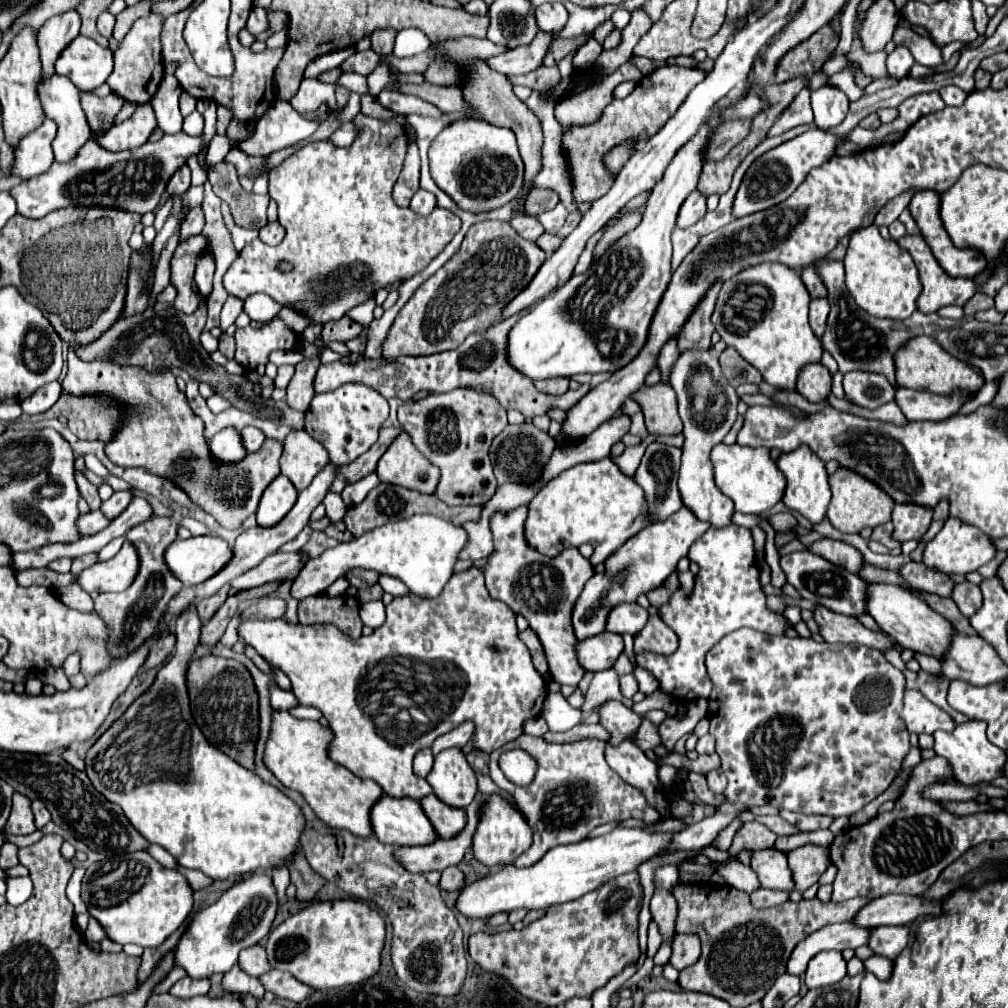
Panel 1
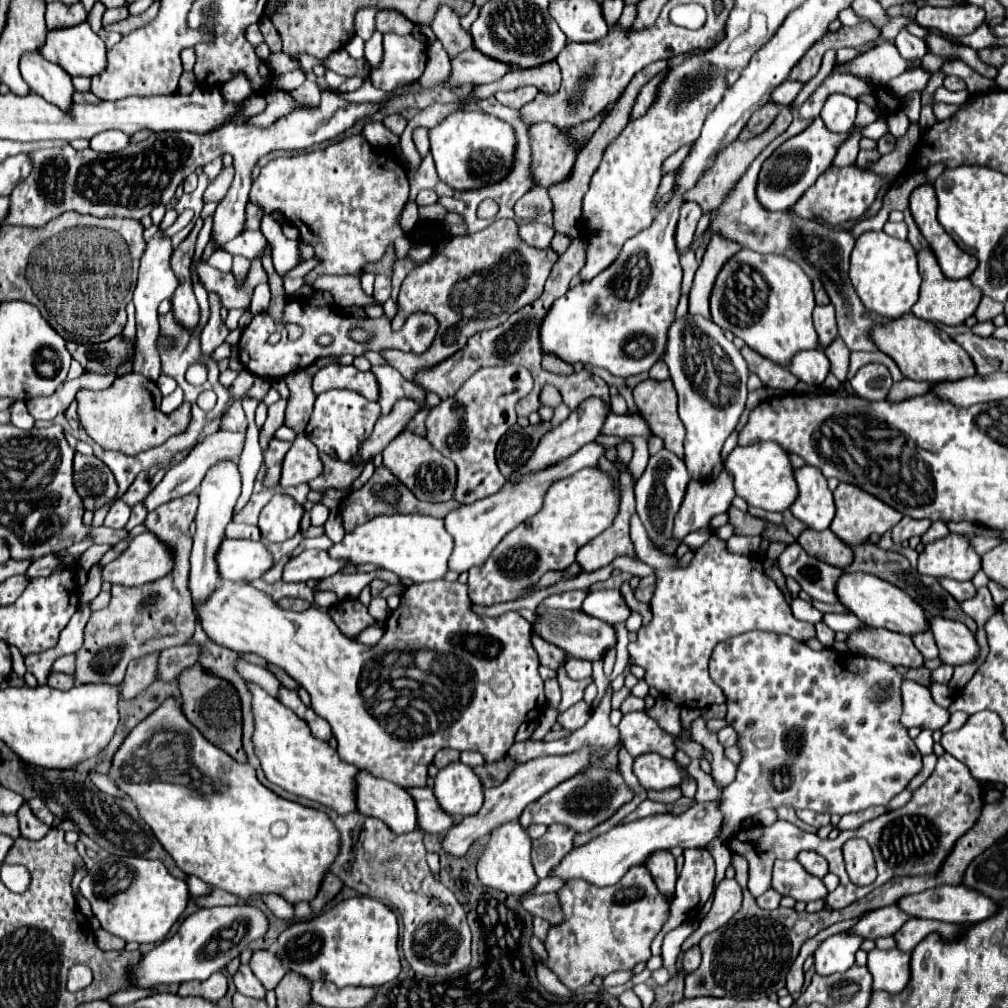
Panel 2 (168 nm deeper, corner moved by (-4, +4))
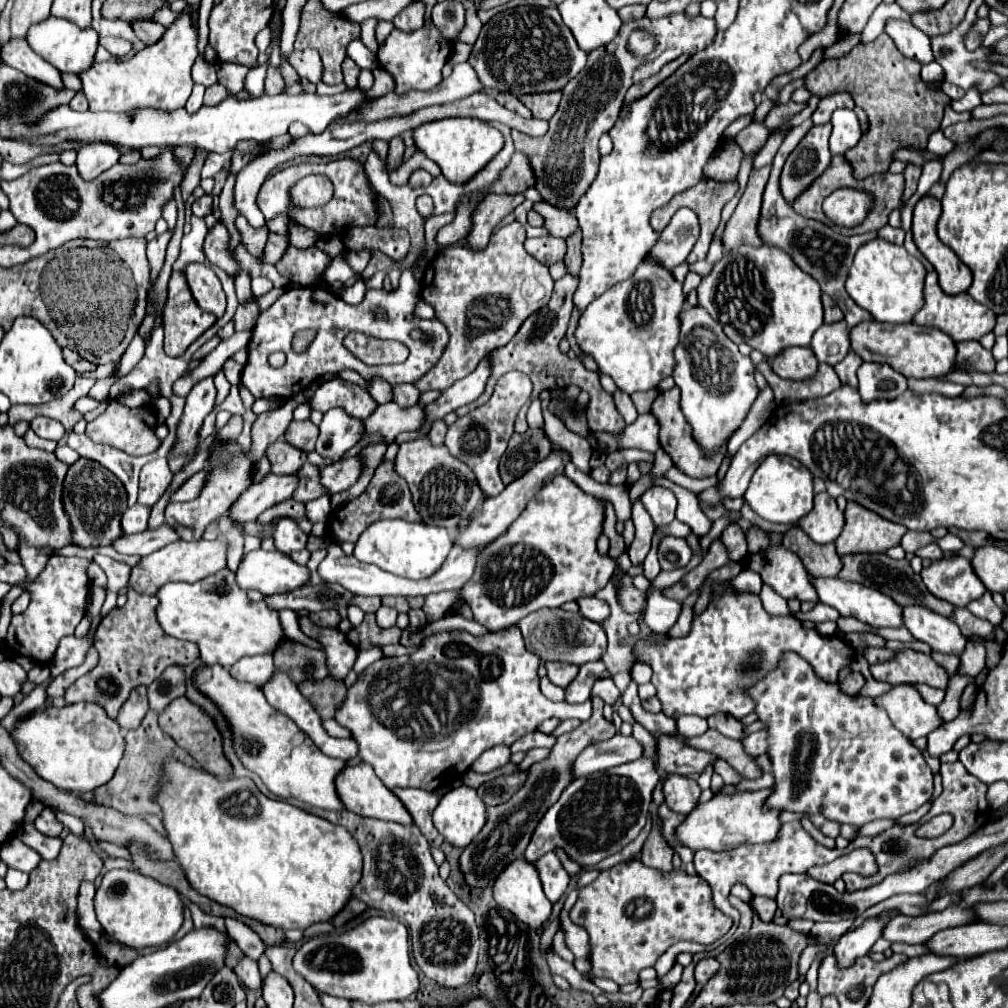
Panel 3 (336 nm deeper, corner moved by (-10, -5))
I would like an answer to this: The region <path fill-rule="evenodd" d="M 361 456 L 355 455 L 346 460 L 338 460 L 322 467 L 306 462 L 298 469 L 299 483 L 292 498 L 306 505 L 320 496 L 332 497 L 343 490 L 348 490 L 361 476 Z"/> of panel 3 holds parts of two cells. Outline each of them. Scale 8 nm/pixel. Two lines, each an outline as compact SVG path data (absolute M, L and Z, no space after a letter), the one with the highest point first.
M355 455L346 460L338 460L319 467L320 485L325 489L325 496L332 497L343 490L348 490L361 476L361 456Z
M307 461L298 469L295 476L299 480L298 487L292 496L296 502L306 505L311 500L325 495L325 489L320 485L319 467Z

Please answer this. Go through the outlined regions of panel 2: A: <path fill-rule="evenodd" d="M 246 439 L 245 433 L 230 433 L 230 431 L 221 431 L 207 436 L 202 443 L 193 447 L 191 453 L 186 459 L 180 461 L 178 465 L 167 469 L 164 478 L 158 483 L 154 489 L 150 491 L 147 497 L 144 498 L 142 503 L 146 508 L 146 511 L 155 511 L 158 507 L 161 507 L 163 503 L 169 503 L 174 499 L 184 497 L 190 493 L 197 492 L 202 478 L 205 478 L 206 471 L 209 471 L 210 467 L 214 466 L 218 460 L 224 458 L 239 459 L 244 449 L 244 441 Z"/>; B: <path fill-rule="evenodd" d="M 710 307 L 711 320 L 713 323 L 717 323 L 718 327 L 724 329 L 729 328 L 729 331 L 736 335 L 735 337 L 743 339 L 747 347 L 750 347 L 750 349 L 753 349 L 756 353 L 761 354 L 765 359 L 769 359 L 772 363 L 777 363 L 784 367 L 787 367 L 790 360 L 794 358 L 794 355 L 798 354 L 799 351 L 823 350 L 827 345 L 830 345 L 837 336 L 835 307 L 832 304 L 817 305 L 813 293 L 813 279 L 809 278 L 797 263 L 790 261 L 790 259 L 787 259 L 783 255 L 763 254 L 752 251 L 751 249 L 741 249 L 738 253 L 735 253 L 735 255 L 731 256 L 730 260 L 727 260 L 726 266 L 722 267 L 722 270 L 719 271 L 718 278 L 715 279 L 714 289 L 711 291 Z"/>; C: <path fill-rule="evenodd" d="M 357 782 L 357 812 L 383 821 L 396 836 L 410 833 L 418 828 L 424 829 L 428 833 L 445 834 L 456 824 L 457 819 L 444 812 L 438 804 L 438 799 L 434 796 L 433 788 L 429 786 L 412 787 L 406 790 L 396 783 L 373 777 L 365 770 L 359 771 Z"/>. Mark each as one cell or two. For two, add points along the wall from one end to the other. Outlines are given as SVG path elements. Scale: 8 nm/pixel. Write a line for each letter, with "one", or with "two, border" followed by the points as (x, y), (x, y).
A: one
B: two, border (816, 304), (812, 312), (812, 324), (821, 349)
C: two, border (407, 790), (415, 803), (419, 827)

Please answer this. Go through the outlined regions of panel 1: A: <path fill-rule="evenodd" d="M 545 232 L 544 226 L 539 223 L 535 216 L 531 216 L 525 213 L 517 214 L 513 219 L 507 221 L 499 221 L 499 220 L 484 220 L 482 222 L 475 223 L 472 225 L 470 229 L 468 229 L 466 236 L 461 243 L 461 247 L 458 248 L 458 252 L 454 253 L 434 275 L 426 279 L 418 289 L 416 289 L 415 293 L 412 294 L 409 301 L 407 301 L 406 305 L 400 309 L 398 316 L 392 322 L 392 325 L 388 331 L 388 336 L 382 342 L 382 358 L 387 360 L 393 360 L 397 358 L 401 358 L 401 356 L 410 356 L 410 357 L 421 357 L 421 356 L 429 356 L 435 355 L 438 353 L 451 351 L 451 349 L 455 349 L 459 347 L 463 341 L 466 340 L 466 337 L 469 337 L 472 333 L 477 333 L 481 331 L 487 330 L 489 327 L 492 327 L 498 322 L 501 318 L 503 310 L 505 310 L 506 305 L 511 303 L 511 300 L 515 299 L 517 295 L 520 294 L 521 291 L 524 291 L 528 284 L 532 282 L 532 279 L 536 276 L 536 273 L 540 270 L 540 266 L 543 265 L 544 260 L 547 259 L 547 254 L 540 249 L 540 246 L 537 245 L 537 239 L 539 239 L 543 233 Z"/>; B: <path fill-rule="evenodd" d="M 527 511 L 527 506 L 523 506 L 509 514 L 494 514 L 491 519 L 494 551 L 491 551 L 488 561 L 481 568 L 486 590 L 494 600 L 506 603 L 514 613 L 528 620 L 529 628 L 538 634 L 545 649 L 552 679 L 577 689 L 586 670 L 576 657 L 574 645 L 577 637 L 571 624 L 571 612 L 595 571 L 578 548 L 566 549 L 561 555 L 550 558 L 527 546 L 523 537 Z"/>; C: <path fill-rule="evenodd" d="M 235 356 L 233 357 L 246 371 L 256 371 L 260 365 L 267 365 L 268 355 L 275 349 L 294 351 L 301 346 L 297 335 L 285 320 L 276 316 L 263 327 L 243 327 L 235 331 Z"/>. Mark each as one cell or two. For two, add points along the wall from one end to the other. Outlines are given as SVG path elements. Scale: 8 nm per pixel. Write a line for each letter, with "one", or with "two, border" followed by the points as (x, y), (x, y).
A: two, border (509, 222), (522, 237), (536, 242)
B: one
C: one

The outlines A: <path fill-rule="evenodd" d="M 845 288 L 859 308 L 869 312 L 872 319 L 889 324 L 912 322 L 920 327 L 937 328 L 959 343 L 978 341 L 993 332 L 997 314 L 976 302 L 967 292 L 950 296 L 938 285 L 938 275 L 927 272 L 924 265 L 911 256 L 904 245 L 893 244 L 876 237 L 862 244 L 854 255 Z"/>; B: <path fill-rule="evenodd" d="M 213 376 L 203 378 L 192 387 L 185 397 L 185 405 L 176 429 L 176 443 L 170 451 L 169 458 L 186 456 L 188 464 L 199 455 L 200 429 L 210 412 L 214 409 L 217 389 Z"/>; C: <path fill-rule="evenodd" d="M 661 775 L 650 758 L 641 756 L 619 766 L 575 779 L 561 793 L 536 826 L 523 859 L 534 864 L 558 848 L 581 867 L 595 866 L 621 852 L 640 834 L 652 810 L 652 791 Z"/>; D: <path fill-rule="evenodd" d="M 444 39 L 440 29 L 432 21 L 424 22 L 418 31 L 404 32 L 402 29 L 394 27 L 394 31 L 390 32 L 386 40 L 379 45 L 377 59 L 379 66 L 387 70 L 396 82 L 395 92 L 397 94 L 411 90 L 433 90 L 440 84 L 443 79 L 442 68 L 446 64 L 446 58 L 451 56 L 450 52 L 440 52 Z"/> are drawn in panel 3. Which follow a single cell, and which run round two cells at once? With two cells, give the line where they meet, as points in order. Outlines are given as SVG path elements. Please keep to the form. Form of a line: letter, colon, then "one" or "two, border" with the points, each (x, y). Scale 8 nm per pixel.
A: two, border (927, 272), (924, 277), (922, 290), (923, 303), (911, 318), (911, 321)
B: one
C: one
D: one

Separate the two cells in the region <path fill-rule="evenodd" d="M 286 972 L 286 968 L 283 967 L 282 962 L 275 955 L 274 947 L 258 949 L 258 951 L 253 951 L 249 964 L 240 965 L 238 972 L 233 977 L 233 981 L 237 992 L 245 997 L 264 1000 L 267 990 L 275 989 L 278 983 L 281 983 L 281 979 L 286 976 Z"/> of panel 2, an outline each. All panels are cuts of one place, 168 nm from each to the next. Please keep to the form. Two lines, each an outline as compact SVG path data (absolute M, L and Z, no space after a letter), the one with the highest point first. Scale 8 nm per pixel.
M274 947L253 951L249 962L250 970L267 990L273 990L286 976L286 968L275 955Z
M241 964L233 979L237 992L248 998L265 999L267 989L262 986L262 983L259 983L254 972L250 970L249 964Z

